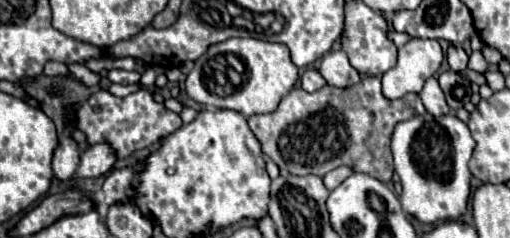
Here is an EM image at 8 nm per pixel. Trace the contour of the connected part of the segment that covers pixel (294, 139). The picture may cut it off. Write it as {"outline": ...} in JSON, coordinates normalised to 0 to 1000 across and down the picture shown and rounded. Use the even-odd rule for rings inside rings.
{"outline":[[[720,319],[684,370],[633,361],[625,387],[575,370],[539,471],[492,487],[488,538],[512,588],[516,647],[571,731],[633,739],[665,697],[688,697],[696,723],[716,723],[751,773],[767,773],[767,555],[782,504],[802,504],[829,471],[833,445],[818,395],[759,420],[747,395],[747,328]]]}

